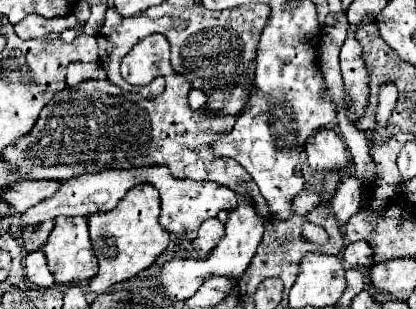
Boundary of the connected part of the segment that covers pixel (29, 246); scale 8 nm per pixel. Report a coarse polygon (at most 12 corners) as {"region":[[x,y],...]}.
{"region":[[53,221],[23,227],[25,251],[37,251],[41,231],[51,231]]}

